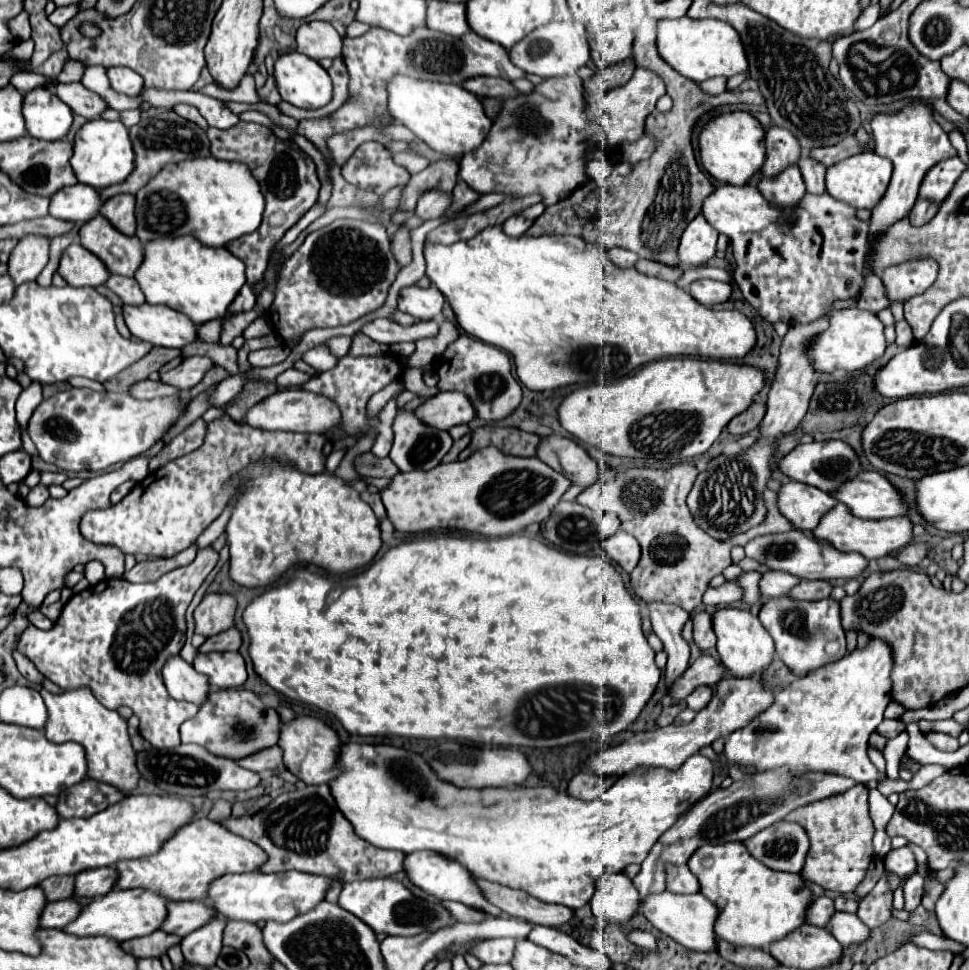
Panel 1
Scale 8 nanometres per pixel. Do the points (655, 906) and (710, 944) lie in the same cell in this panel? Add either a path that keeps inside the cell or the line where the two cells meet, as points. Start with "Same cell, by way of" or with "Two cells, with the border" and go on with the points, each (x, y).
Same cell, by way of (683, 926)

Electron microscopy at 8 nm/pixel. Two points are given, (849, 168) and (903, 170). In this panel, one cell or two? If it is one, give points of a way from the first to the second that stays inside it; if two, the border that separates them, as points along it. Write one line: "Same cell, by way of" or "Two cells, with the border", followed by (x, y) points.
Two cells, with the border (874, 209), (876, 205), (880, 204), (880, 201), (883, 201), (884, 193), (887, 193), (893, 173), (892, 161), (887, 157), (878, 155), (874, 150)

